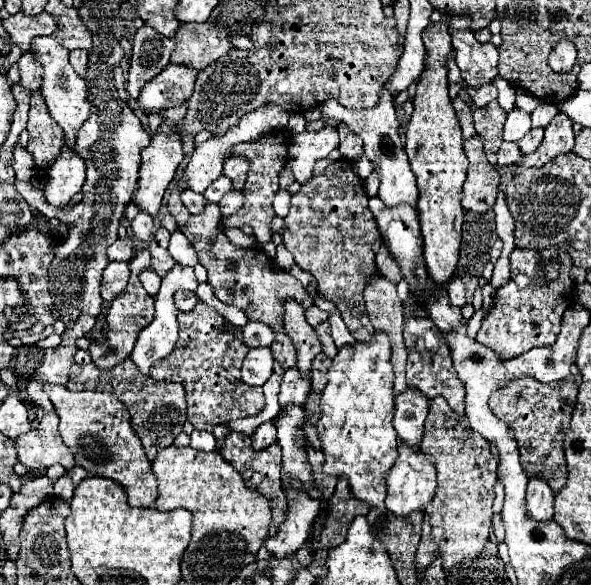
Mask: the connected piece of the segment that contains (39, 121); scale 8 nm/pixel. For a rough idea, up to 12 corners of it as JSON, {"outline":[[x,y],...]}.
{"outline":[[41,90],[31,94],[27,150],[45,180],[61,156],[63,132]]}

